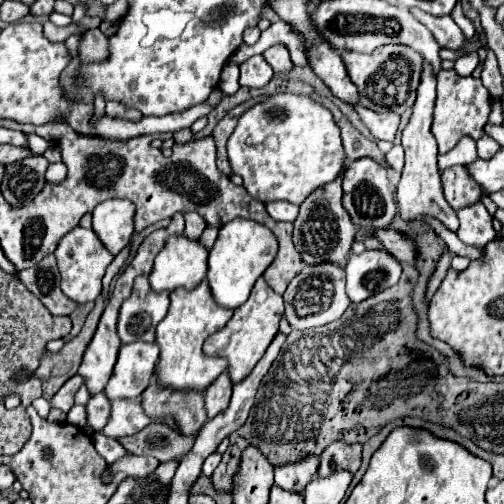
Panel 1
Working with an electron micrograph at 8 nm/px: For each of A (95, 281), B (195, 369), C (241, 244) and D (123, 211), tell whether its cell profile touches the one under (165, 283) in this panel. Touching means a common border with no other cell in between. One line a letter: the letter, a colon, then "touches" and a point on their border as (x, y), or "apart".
A: apart
B: touches (186, 287)
C: touches (207, 264)
D: apart

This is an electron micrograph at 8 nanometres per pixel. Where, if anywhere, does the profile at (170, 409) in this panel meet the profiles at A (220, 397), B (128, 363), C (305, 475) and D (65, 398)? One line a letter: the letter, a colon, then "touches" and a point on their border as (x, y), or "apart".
A: touches (205, 406)
B: touches (145, 388)
C: apart
D: apart

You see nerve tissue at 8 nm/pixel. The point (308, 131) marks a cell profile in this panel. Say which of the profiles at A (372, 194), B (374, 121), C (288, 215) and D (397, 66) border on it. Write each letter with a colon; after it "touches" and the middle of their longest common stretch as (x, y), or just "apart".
A: touches (344, 169)
B: apart
C: touches (282, 200)
D: apart

